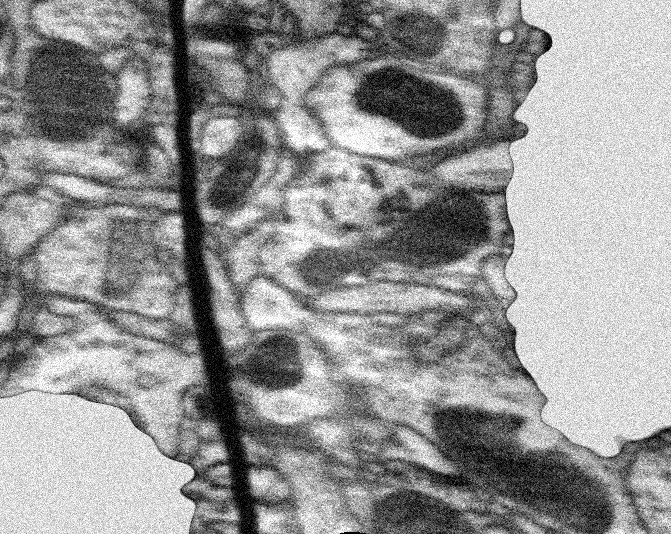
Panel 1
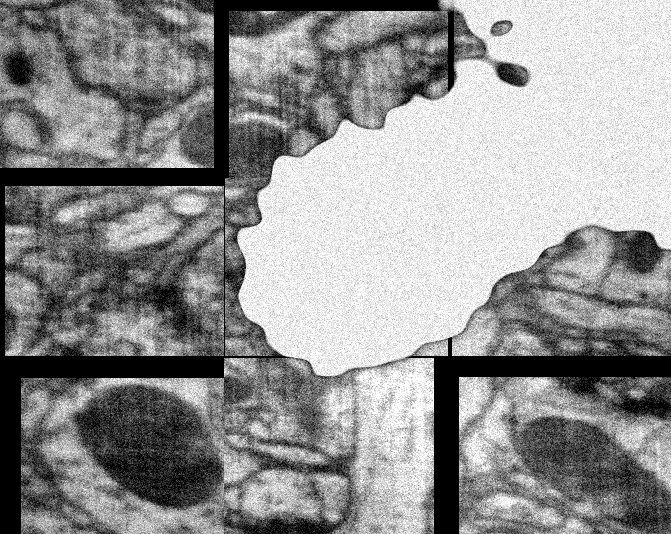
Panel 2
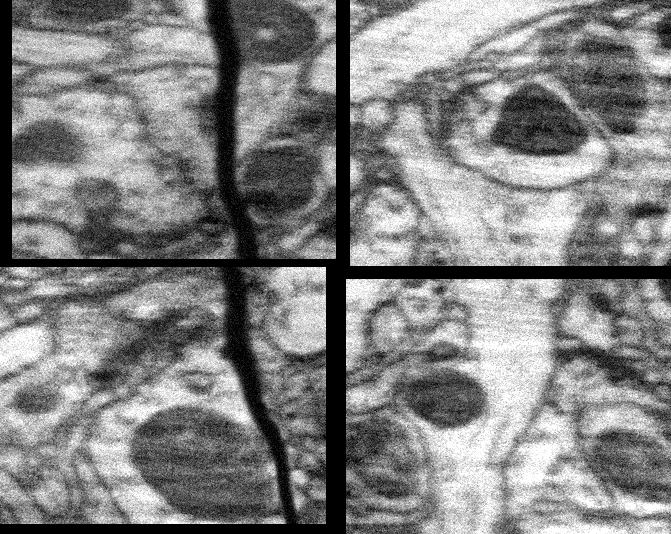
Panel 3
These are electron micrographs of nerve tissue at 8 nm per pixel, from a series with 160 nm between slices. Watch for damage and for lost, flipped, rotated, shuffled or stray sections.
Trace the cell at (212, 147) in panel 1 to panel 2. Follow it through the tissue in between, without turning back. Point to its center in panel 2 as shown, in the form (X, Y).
(306, 142)

